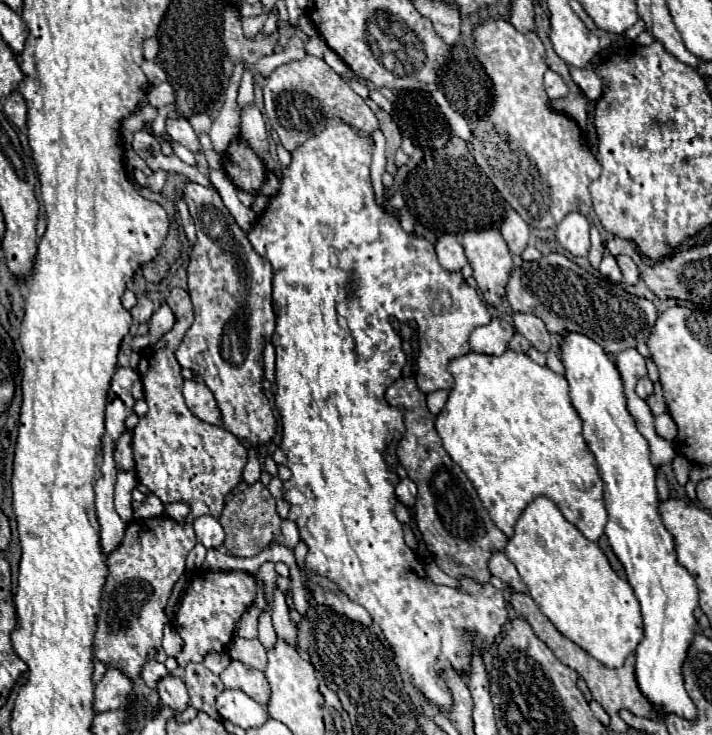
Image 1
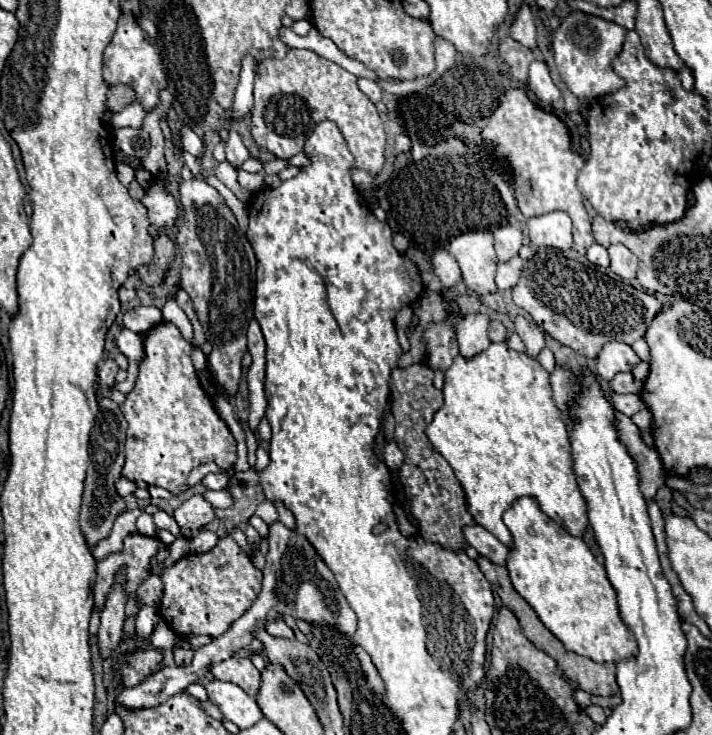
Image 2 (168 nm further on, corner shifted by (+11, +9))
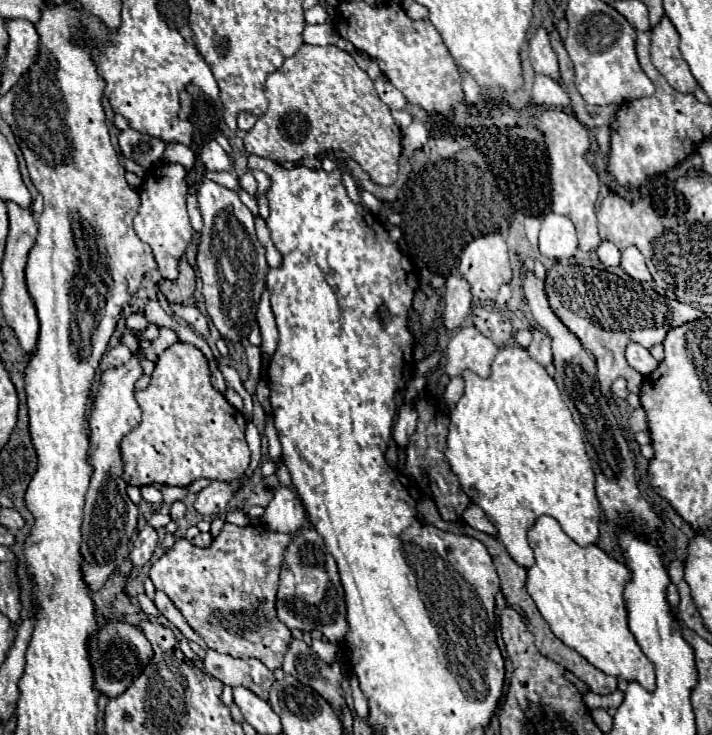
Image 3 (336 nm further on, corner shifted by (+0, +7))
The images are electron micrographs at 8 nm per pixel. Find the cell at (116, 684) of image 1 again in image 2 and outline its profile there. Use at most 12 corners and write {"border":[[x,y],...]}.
{"border":[[123,578],[107,596],[101,612],[99,652],[111,658],[123,636]]}

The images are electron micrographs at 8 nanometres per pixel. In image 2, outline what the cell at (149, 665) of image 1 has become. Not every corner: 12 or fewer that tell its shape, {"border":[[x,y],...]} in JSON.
{"border":[[151,606],[137,614],[135,638],[149,638],[159,612]]}

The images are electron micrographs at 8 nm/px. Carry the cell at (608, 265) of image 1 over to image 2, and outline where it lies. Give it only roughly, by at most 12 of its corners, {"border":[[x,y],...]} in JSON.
{"border":[[599,244],[589,246],[587,260],[595,266],[609,266],[607,250]]}

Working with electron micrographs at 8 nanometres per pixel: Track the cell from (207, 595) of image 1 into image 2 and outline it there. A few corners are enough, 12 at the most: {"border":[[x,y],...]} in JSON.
{"border":[[231,536],[163,570],[159,614],[221,636],[263,574]]}

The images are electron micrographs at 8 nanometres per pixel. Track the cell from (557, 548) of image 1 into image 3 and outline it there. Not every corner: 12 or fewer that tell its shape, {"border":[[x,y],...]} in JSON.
{"border":[[550,516],[528,530],[528,594],[598,670],[656,688],[628,628],[626,564]]}

